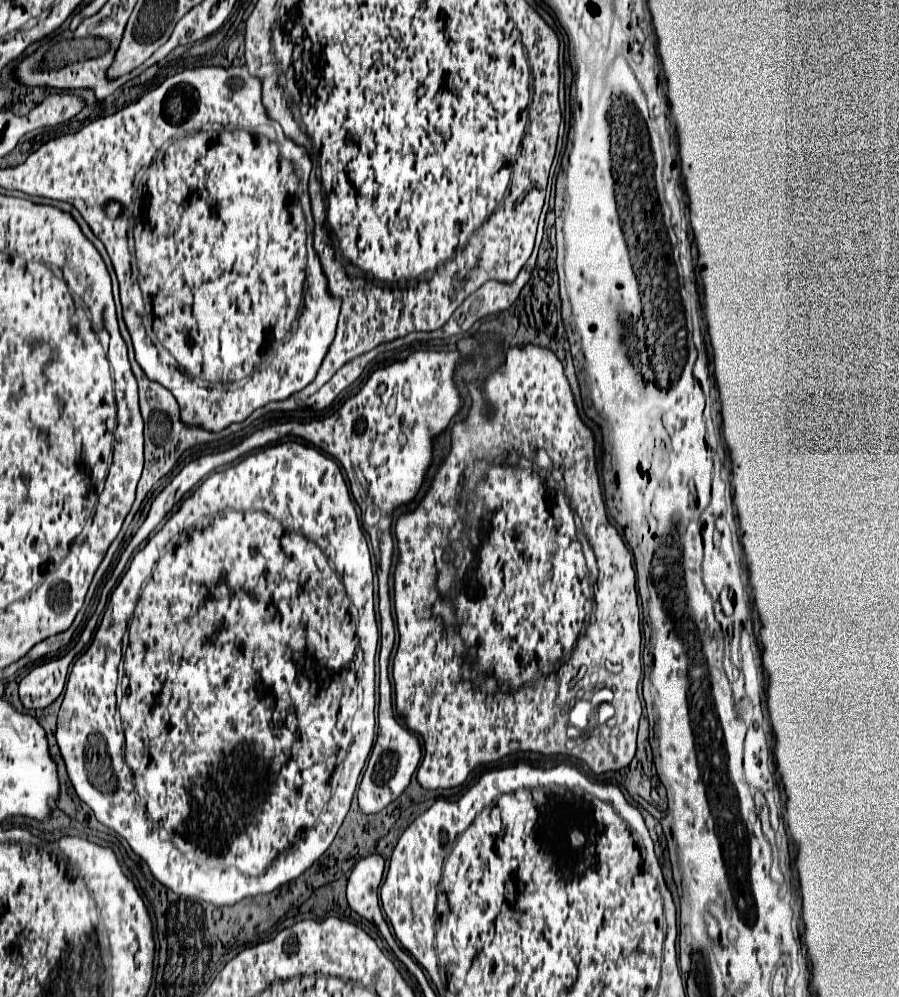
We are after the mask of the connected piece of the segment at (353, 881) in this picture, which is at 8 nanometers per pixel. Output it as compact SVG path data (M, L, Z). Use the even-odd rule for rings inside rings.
M370 855L370 857L364 857L360 859L350 877L348 877L348 889L346 889L346 897L348 897L348 905L352 911L356 911L358 915L362 915L364 919L372 921L378 931L384 935L384 939L388 941L390 949L394 951L394 955L408 963L410 969L420 969L422 967L412 961L412 957L404 955L406 951L402 949L402 945L392 937L390 929L388 929L388 923L384 921L382 913L380 913L380 907L378 907L378 887L380 887L380 881L382 881L382 873L384 873L384 859L380 855Z

